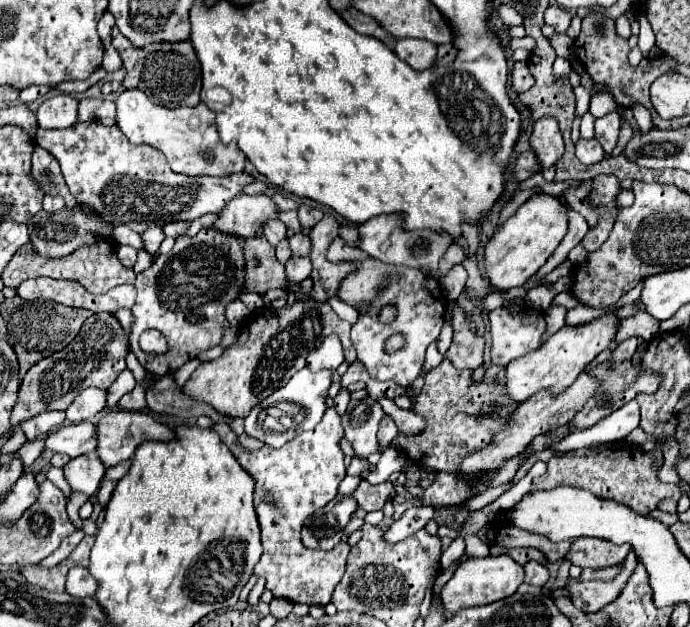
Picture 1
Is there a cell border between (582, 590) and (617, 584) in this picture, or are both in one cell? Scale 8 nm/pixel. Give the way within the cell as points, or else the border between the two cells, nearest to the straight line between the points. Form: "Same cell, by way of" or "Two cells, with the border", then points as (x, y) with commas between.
Same cell, by way of (599, 593)

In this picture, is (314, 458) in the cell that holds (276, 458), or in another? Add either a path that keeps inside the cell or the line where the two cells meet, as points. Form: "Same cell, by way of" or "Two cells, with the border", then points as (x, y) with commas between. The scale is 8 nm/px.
Same cell, by way of (300, 472)

